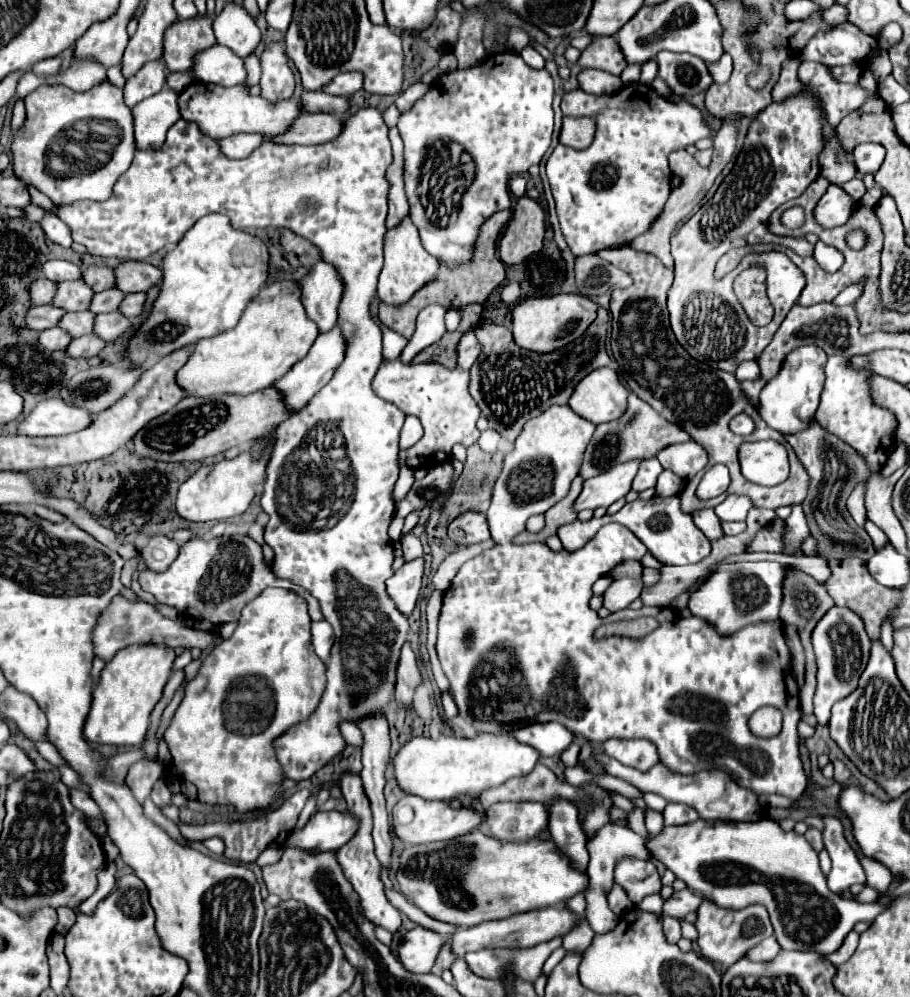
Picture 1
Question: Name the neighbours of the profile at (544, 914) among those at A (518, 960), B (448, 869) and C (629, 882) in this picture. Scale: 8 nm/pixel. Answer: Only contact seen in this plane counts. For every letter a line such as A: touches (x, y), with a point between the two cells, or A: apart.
A: touches (511, 948)
B: touches (509, 915)
C: apart

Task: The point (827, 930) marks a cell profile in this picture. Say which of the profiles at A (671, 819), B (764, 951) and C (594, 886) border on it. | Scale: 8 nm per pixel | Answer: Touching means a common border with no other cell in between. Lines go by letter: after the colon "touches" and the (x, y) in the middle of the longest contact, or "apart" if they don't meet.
A: touches (682, 825)
B: touches (777, 941)
C: touches (648, 847)

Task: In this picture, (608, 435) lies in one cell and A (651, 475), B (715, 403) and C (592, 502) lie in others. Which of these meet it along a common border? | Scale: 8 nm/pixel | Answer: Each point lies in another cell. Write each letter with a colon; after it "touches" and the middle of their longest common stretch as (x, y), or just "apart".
A: touches (647, 458)
B: touches (660, 414)
C: touches (612, 467)

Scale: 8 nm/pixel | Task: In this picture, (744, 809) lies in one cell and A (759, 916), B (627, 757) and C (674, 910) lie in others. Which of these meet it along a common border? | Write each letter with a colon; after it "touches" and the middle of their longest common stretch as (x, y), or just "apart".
A: apart
B: touches (628, 765)
C: apart

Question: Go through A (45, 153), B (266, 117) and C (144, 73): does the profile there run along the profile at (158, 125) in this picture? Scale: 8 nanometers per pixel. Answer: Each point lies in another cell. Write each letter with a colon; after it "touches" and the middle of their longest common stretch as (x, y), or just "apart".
A: touches (133, 128)
B: touches (178, 106)
C: touches (148, 96)

